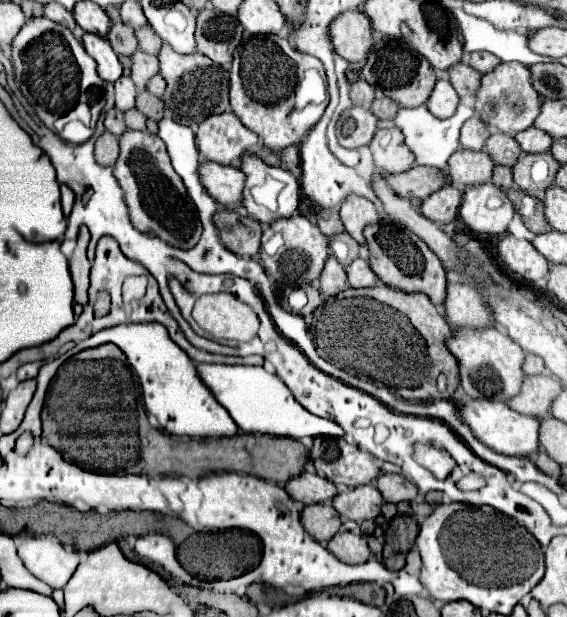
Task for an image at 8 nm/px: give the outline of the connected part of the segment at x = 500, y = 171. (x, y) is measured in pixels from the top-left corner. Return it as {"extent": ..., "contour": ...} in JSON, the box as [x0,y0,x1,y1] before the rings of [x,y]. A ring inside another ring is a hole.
{"extent":[493,166,513,192],"contour":[[[495,166],[495,170],[493,170],[493,184],[497,188],[501,188],[503,192],[511,190],[513,188],[513,174],[511,174],[511,170],[505,168],[505,166]]]}

